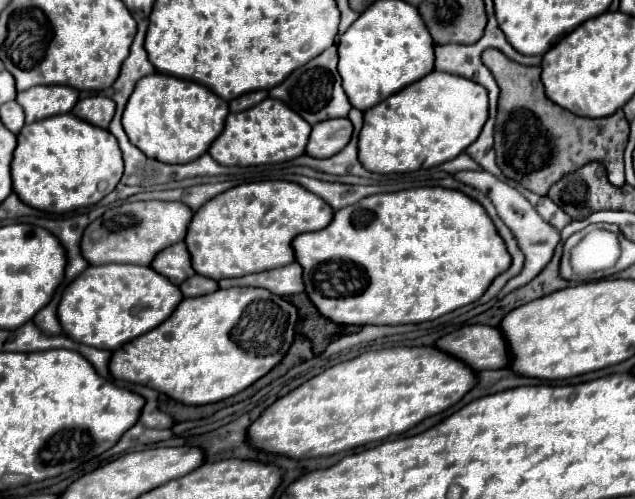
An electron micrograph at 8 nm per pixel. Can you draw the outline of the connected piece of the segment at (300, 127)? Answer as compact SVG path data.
M267 98L261 104L239 112L229 114L223 132L211 144L209 154L223 166L259 166L259 164L281 164L305 154L305 146L311 134L311 124L301 120L281 100Z

